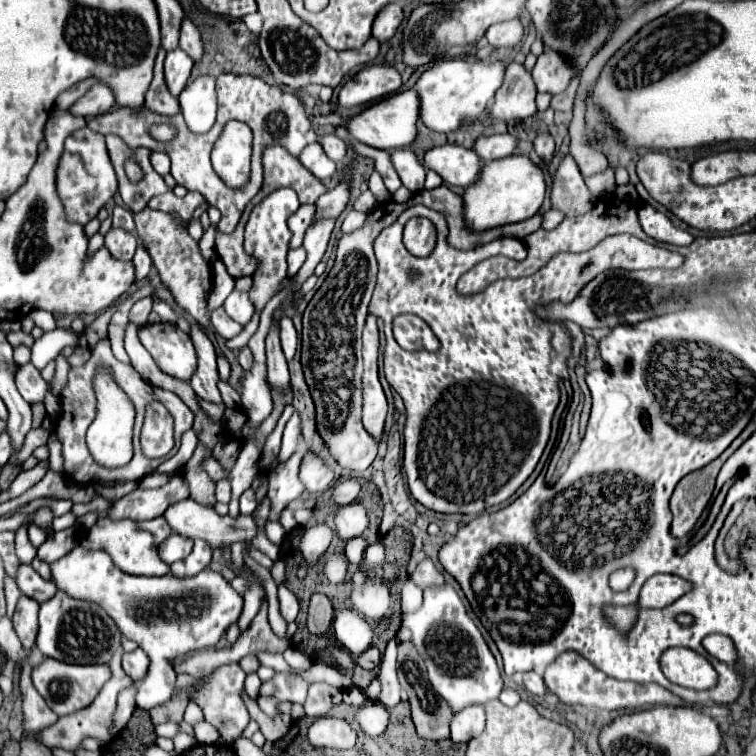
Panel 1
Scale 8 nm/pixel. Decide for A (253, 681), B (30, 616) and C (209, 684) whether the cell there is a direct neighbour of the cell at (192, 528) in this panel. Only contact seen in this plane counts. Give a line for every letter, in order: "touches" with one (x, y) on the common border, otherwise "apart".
A: apart
B: apart
C: apart

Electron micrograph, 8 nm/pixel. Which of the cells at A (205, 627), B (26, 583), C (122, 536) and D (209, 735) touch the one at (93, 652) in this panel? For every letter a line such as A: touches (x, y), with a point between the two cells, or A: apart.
A: touches (98, 606)
B: touches (49, 598)
C: apart
D: apart

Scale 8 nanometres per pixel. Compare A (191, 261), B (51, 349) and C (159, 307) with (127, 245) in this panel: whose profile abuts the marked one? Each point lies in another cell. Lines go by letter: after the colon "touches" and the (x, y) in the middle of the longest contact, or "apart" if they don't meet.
A: touches (136, 236)
B: apart
C: apart

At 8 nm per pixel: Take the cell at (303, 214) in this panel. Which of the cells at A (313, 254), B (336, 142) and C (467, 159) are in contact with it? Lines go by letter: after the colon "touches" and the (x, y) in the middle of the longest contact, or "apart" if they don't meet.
A: touches (306, 231)
B: apart
C: apart

